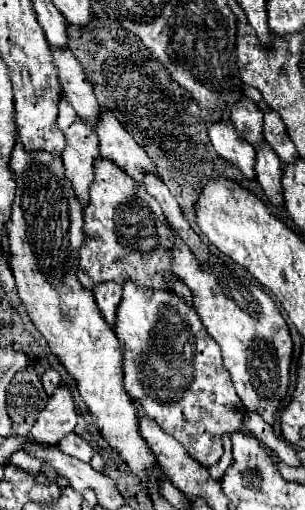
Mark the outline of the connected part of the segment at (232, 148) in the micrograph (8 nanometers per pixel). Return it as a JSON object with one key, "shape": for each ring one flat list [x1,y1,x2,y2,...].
{"shape":[[218,122,212,124,208,130,210,142,214,150,228,162,232,162,248,180,256,180,254,172,254,160,256,160,256,150,250,146,232,124,228,122]]}

